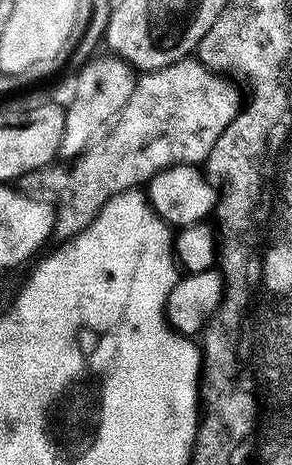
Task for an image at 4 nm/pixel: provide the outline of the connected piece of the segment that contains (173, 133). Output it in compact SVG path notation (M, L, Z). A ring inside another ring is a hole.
M196 57L179 59L177 63L172 63L158 71L143 72L137 78L134 93L130 93L130 101L126 101L114 126L103 137L97 138L88 150L75 156L73 163L76 164L69 171L64 167L52 165L44 170L37 169L30 172L26 176L27 182L40 187L52 179L57 193L60 194L60 200L55 200L54 203L55 234L64 235L60 237L77 235L110 196L116 195L119 191L128 191L147 184L150 178L162 169L173 167L175 163L203 164L214 149L218 137L222 137L222 133L236 120L236 116L242 110L239 89L220 75L223 74L213 73Z

